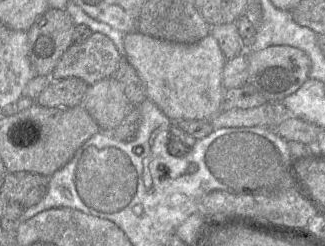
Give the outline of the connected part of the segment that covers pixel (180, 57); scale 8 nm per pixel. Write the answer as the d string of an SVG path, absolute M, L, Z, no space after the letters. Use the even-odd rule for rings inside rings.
M132 31L125 34L124 48L126 60L135 68L143 82L147 99L154 102L173 122L186 119L210 121L221 111L225 93L222 76L227 59L211 34L196 43L181 44Z

